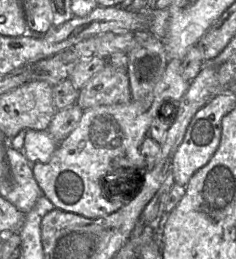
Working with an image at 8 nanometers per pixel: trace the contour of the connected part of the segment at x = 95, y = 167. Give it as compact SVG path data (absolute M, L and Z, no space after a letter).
M173 59L155 87L151 104L131 100L85 110L77 127L59 143L50 161L32 166L44 195L56 208L87 218L107 216L123 207L136 193L147 169L140 147L152 122L166 103L179 103L189 85L183 77L182 60Z

